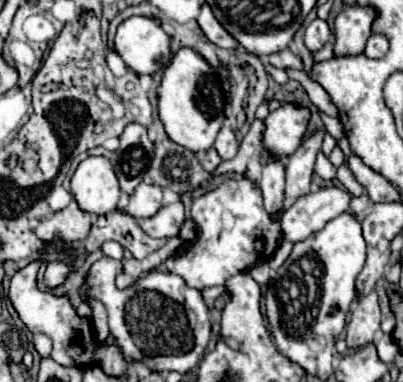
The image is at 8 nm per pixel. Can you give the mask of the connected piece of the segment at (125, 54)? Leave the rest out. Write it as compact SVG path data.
M130 16L118 26L114 48L136 74L154 74L170 60L170 36L144 16Z

